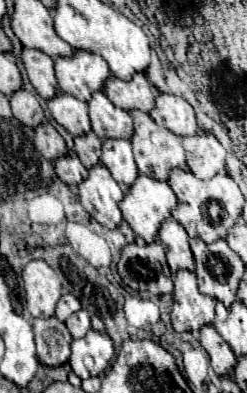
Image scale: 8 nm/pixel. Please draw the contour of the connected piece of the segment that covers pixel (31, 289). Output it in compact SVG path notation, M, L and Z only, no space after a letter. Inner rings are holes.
M34 259L24 267L22 281L26 291L26 307L30 315L52 317L62 289L54 269L46 261Z

